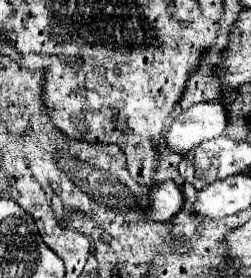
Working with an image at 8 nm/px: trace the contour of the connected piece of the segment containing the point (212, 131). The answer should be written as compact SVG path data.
M200 102L182 112L164 134L166 148L176 154L188 152L192 146L208 138L216 138L226 130L228 114L222 102Z

